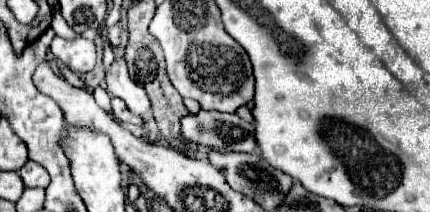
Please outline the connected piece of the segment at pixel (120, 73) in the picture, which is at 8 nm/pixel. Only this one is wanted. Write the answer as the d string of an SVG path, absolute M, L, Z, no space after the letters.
M117 57L115 63L111 65L107 77L107 89L113 97L119 97L125 101L125 105L129 107L129 111L133 115L147 115L149 113L149 97L147 91L141 83L131 81L129 73L127 73L127 65L123 57Z

